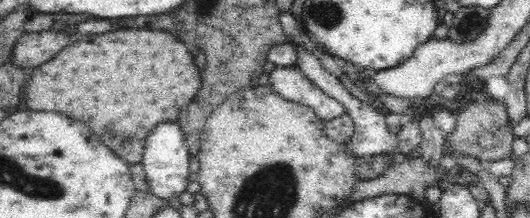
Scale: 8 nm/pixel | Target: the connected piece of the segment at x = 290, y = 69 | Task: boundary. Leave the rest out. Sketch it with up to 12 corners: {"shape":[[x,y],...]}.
{"shape":[[297,65],[275,67],[269,83],[323,122],[345,112]]}

